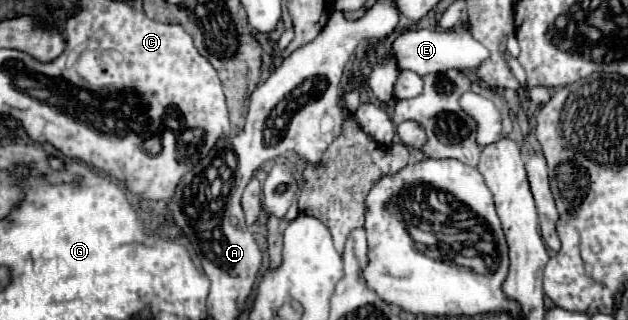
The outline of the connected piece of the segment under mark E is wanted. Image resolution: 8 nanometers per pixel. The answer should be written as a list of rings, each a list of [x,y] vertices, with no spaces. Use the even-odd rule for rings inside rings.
[[[465,24],[455,28],[455,30],[421,30],[421,28],[411,28],[401,34],[397,34],[389,54],[389,58],[395,58],[397,68],[403,70],[413,70],[419,76],[431,74],[431,72],[441,72],[441,70],[475,70],[483,60],[489,58],[489,50],[481,46],[473,36],[467,32]]]

